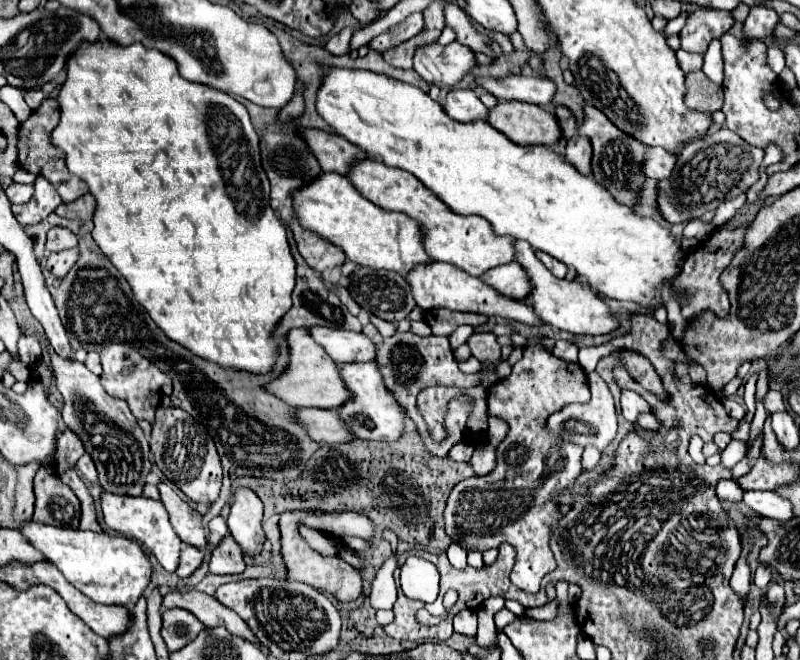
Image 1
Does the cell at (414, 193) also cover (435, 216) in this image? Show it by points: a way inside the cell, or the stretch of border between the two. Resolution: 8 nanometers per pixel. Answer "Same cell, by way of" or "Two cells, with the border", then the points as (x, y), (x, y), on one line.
Same cell, by way of (428, 211)

